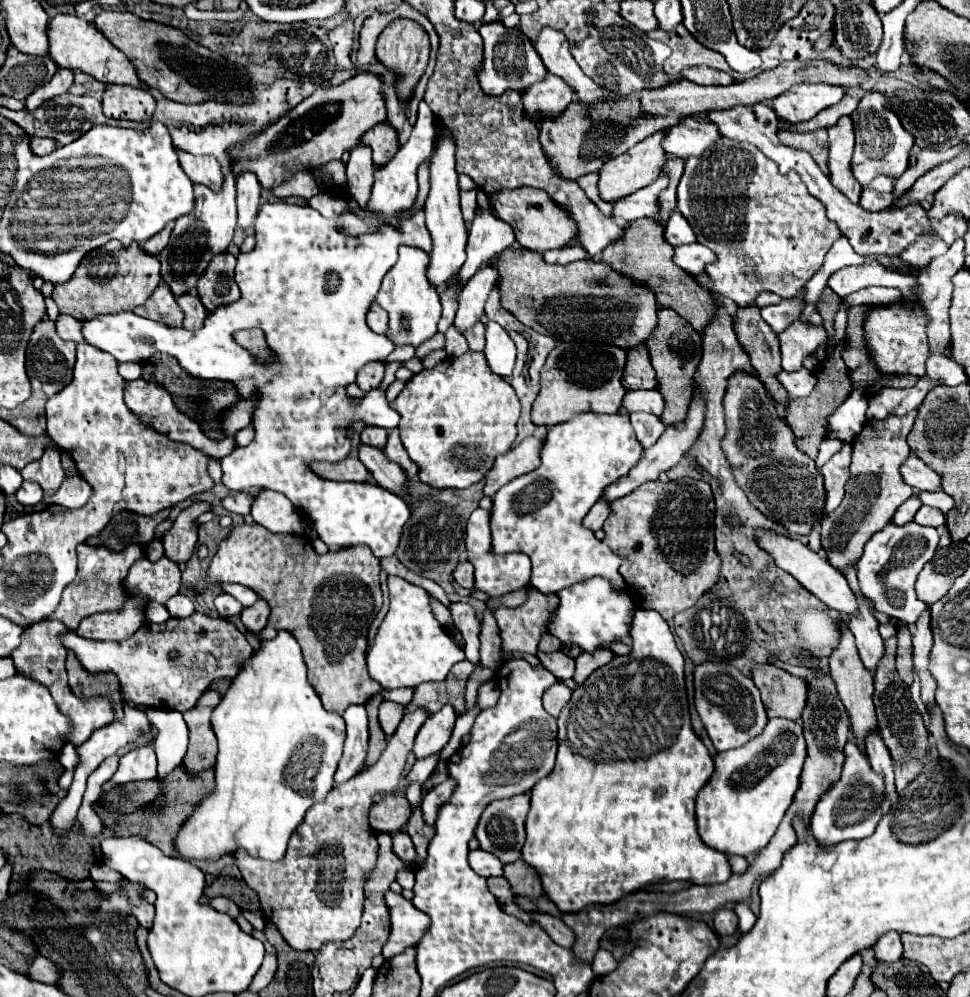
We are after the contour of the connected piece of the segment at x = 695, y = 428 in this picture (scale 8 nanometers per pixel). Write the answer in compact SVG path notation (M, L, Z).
M695 387L693 399L691 399L691 405L689 405L689 411L687 411L687 417L685 417L683 421L679 421L679 423L667 427L665 433L659 437L659 441L657 441L655 445L651 445L651 447L645 451L643 459L629 471L629 475L617 479L615 483L611 483L611 485L603 491L603 499L615 501L615 499L619 499L619 497L625 497L625 495L629 495L631 491L635 491L641 483L647 483L647 481L651 481L651 479L659 479L659 475L661 475L663 471L667 471L669 467L673 467L673 465L687 453L687 449L695 443L695 439L697 439L697 435L699 435L699 431L701 431L701 427L703 427L703 417L705 417L703 407L705 407L705 405L703 405L703 397L701 397L701 393L699 393L699 387Z

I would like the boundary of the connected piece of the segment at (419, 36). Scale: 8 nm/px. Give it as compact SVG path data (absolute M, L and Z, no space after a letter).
M395 19L395 23L389 23L383 33L379 35L377 39L377 59L393 69L395 73L399 73L403 79L397 83L397 93L401 99L409 99L419 77L423 75L425 67L427 67L427 61L429 61L429 51L431 51L431 45L429 45L429 35L427 31L423 31L423 27L419 27L419 23L411 21L411 19Z

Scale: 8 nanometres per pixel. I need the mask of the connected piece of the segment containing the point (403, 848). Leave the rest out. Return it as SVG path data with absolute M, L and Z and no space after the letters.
M397 831L393 835L393 851L403 859L403 861L413 861L415 859L415 845L411 837L405 831Z

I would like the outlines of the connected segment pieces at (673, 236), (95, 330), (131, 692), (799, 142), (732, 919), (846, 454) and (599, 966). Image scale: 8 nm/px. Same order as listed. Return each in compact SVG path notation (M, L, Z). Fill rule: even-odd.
M673 213L671 219L665 223L665 239L667 239L673 247L697 243L691 225L689 225L687 219L683 219L683 215L679 215L679 213Z
M425 101L419 103L419 117L413 125L411 137L405 145L399 147L395 157L375 169L375 183L371 189L371 199L367 207L359 207L355 199L347 195L347 175L345 175L345 163L331 161L323 167L307 167L307 171L323 173L329 183L327 189L331 193L341 193L347 199L347 209L341 215L335 215L333 219L325 219L319 211L297 207L289 203L265 203L257 215L255 221L255 239L257 245L251 253L243 253L237 257L235 267L235 283L241 289L241 299L227 305L217 307L211 311L205 319L205 325L201 329L189 331L185 327L169 327L165 323L157 323L145 317L139 317L135 313L111 313L111 315L97 315L95 319L83 321L83 337L87 343L93 343L93 347L111 353L119 363L125 361L141 361L147 359L145 351L165 351L167 355L173 355L179 365L199 379L223 379L233 381L243 395L243 399L257 397L259 405L255 407L253 426L255 437L247 447L237 447L233 453L225 455L221 459L223 465L223 483L231 491L247 491L251 487L257 489L271 489L283 493L293 507L313 523L317 535L327 543L329 549L339 549L345 545L367 545L375 557L393 557L399 539L403 535L403 527L411 517L409 505L397 497L395 493L379 487L377 483L355 483L355 481L331 481L331 479L319 479L311 471L313 461L343 461L351 453L351 441L345 433L345 427L349 427L353 421L365 421L367 425L379 425L383 429L393 429L399 425L399 413L395 413L386 400L385 392L374 390L370 398L363 398L361 405L351 405L345 385L353 383L357 377L357 371L367 365L369 361L385 359L395 345L385 335L377 335L367 327L367 311L371 303L375 301L381 279L385 273L397 263L397 249L399 245L413 245L421 247L427 253L431 251L431 235L425 227L423 209L411 213L405 217L417 199L417 169L432 153L435 145L435 115L427 107ZM343 215L355 215L357 219L371 221L375 219L379 223L379 229L363 235L343 235L343 229L339 227L339 219ZM389 219L397 219L399 227L391 225ZM259 327L265 331L267 345L277 355L275 361L269 361L265 367L255 363L255 359L233 341L233 334L239 329L253 329Z
M193 613L191 617L185 619L169 619L167 623L159 623L159 625L147 623L125 641L91 641L69 631L63 637L63 645L77 655L77 659L83 663L87 671L93 673L113 671L119 677L121 691L127 699L155 709L175 709L179 713L189 711L197 703L201 693L211 685L213 679L221 679L221 677L233 679L241 671L241 663L253 655L253 647L249 645L245 635L241 635L241 631L235 627L235 623L221 617L213 619L203 613ZM173 651L177 653L177 657L171 657Z
M817 129L811 133L789 133L789 131L779 131L779 141L783 145L795 147L795 149L803 149L807 151L815 163L821 167L821 171L827 175L827 131L825 129Z
M719 909L715 913L713 929L719 931L719 935L733 935L737 931L737 915L733 909Z
M843 445L839 453L835 453L823 467L821 473L825 477L825 489L827 489L827 505L825 511L831 513L839 507L845 495L845 483L849 479L849 463L851 463L851 449L849 445Z
M605 949L597 950L595 954L593 965L591 965L591 969L593 969L593 973L599 977L599 975L607 975L607 973L611 973L613 969L617 967L617 961L609 951L605 951Z

